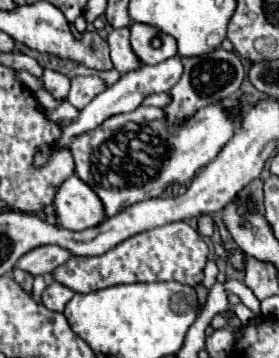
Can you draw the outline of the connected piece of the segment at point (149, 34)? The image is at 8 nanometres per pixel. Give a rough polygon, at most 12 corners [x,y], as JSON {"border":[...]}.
{"border":[[130,25],[130,45],[144,65],[176,55],[176,41],[156,27]]}

